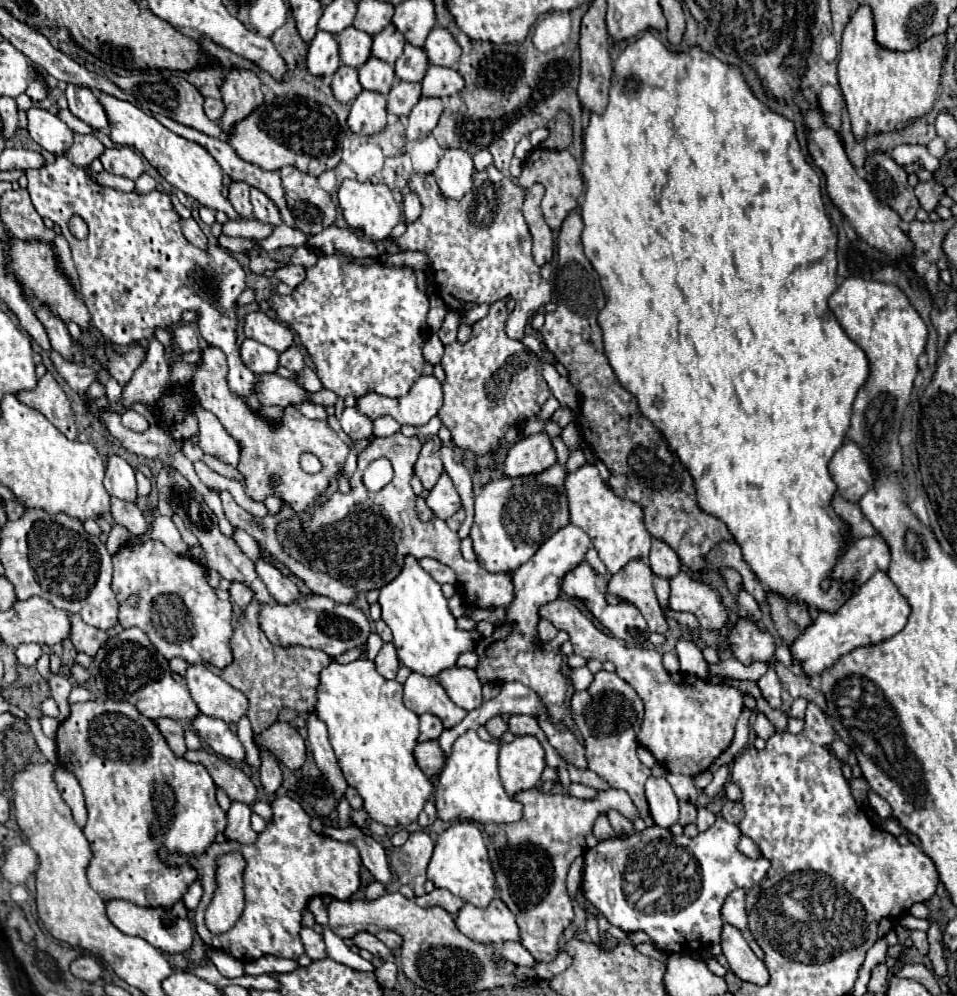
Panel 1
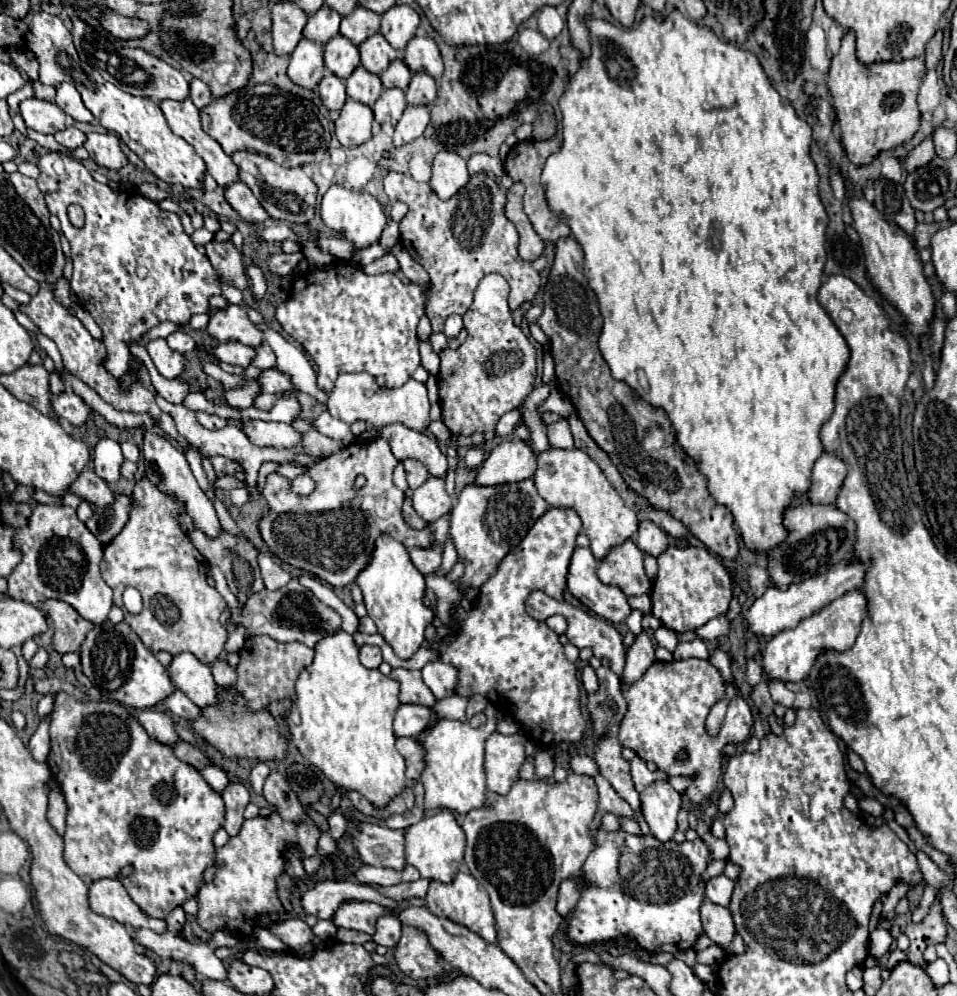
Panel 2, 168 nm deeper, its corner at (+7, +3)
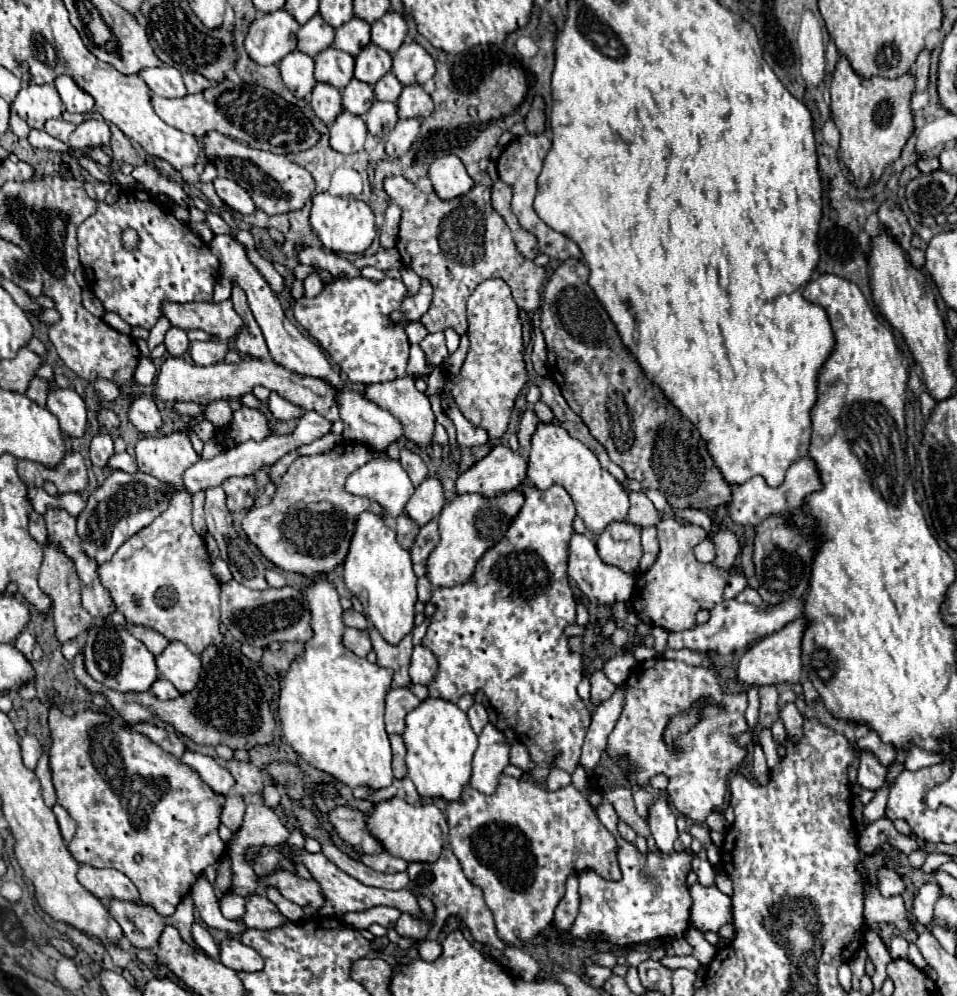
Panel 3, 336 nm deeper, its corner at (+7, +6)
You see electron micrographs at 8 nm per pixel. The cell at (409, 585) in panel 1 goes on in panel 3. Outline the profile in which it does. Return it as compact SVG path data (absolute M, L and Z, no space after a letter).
M362 512L356 518L352 544L344 558L344 584L362 602L372 626L390 644L398 644L414 628L416 574L412 572L410 552L396 542L396 532L380 514Z

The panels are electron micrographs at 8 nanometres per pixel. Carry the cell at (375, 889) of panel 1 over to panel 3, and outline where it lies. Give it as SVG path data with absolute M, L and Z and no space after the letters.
M386 850L378 852L378 854L364 854L360 858L366 866L370 866L372 870L378 870L378 872L388 872L388 874L394 874L394 872L404 872L408 862L406 860L400 860L392 854L388 854Z

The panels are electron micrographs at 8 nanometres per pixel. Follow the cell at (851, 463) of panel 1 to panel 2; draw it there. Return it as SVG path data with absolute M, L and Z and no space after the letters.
M824 453L812 469L812 489L808 491L806 499L824 505L834 503L846 475L848 475L846 463L832 453Z

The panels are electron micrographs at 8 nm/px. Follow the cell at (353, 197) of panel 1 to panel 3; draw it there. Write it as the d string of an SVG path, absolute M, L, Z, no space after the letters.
M328 192L316 194L312 198L312 210L310 210L310 224L318 240L326 250L332 252L346 252L346 254L362 254L370 248L372 240L378 236L378 230L374 226L374 214L368 204L356 198L340 198L332 196Z

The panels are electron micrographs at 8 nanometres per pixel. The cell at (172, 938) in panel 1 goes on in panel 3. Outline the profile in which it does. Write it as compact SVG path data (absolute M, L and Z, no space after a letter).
M80 864L78 880L86 890L90 890L104 902L110 898L132 900L132 902L140 900L132 880L114 868L94 868L90 864Z

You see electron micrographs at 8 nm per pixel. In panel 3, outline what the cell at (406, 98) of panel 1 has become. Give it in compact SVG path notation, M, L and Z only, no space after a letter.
M374 102L372 108L366 114L366 126L372 136L386 138L388 132L396 126L398 120L398 108L394 102Z

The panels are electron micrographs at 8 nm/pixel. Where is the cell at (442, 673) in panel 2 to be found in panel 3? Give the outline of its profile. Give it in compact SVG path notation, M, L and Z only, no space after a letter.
M414 646L410 666L408 666L410 680L414 684L422 684L422 686L430 684L436 670L438 670L438 662L436 662L434 654L426 646Z

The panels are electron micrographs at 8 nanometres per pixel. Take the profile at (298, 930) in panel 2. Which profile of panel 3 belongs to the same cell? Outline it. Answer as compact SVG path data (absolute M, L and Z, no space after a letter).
M250 894L246 898L246 912L244 912L242 920L248 928L270 930L270 928L282 926L286 918L264 894Z

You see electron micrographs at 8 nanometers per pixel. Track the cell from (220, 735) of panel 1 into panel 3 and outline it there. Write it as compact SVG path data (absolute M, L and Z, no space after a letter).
M158 678L158 680L152 684L150 692L152 692L154 696L158 696L160 700L168 700L168 698L178 698L178 696L180 696L180 692L178 692L168 680L164 680L164 678Z

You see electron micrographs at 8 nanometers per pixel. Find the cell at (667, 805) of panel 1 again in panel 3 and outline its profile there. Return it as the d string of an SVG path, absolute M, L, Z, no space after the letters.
M664 798L654 800L654 804L650 808L648 824L650 824L650 832L656 840L656 848L662 854L672 856L676 852L674 842L678 840L678 830L676 830L676 816Z

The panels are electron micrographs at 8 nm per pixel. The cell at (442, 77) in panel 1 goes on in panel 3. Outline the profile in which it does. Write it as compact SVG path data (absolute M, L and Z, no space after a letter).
M406 86L396 102L400 118L428 118L432 114L432 98L422 90L422 86Z

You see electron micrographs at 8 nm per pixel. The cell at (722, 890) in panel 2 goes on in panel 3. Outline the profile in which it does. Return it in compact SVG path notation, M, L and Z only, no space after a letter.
M686 848L688 854L692 854L692 870L698 876L698 882L704 886L712 886L716 880L716 872L708 860L702 860L698 854L694 854L690 848Z

